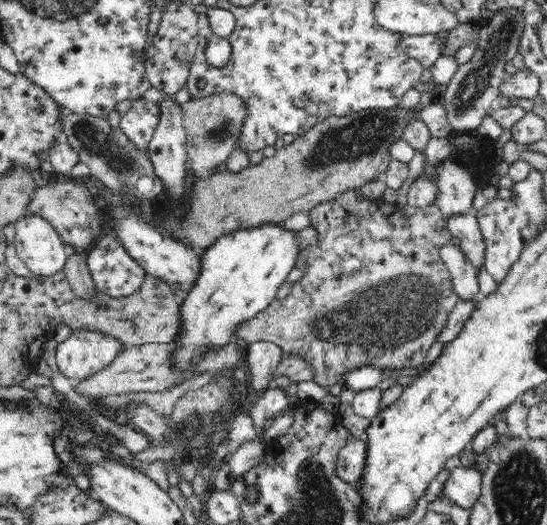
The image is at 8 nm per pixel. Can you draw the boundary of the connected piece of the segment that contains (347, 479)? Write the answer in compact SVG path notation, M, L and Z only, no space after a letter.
M353 438L338 454L335 473L348 485L357 485L362 478L366 464L366 445L367 443Z

